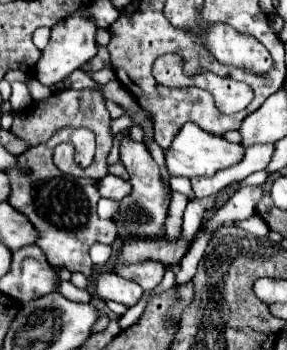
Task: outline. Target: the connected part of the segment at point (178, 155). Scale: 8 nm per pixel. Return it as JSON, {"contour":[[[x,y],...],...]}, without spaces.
{"contour":[[[185,123],[179,133],[175,135],[173,143],[169,145],[169,149],[165,149],[165,165],[169,175],[179,175],[179,177],[197,177],[197,175],[213,175],[219,169],[231,167],[233,163],[241,161],[243,157],[243,147],[237,143],[229,143],[223,137],[217,135],[209,135],[207,131],[201,131],[195,123]]]}

